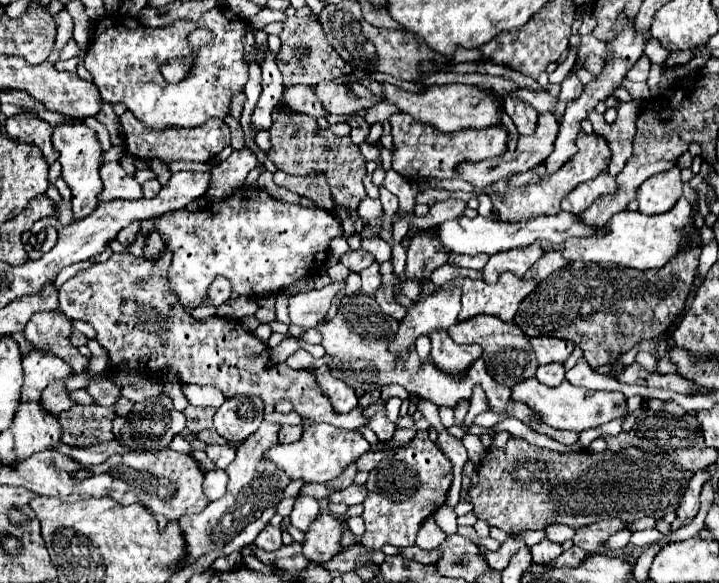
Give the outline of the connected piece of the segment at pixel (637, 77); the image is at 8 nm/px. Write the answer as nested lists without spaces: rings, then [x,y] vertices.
[[[643,54],[643,56],[633,64],[633,68],[629,70],[627,78],[629,78],[629,80],[635,80],[635,82],[645,82],[647,76],[649,76],[649,68],[651,68],[651,60]]]

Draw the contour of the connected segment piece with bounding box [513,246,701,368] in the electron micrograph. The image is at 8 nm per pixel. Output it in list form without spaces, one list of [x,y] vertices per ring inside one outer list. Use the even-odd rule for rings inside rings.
[[[699,246],[677,254],[673,262],[667,262],[661,270],[629,270],[625,266],[613,264],[581,264],[575,262],[563,270],[553,272],[521,302],[513,322],[527,336],[555,336],[579,344],[587,362],[597,368],[609,364],[611,358],[631,350],[645,338],[655,338],[667,330],[675,316],[683,310],[687,294],[691,290],[697,264],[699,264]]]

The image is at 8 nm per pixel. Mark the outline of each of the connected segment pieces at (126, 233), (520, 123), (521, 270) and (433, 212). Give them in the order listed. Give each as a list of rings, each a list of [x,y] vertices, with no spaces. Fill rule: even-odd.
[[[131,222],[125,230],[121,230],[121,232],[117,234],[117,240],[119,240],[123,246],[127,246],[127,244],[131,244],[131,242],[135,240],[137,232],[139,232],[139,222]]]
[[[505,98],[503,110],[511,116],[513,124],[517,126],[519,134],[533,134],[537,126],[537,110],[517,98]]]
[[[539,244],[525,246],[525,250],[507,250],[505,254],[493,254],[483,268],[483,280],[493,284],[503,272],[513,272],[519,278],[541,258],[543,250]]]
[[[447,198],[447,200],[435,202],[435,204],[431,206],[429,214],[423,216],[423,218],[417,218],[417,216],[415,216],[415,218],[411,220],[409,228],[413,228],[413,230],[419,230],[419,228],[427,230],[427,228],[439,226],[439,224],[445,222],[445,220],[459,218],[459,216],[465,212],[465,208],[467,208],[467,202],[461,200],[461,198]]]

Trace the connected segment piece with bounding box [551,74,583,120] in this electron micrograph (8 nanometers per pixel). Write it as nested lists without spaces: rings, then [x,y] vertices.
[[[571,74],[569,78],[565,78],[561,82],[561,94],[557,96],[557,104],[555,104],[555,110],[551,114],[557,120],[561,120],[561,114],[565,112],[567,102],[571,102],[573,98],[577,98],[577,94],[581,94],[581,90],[583,90],[583,84],[581,84],[581,80],[575,74]]]

